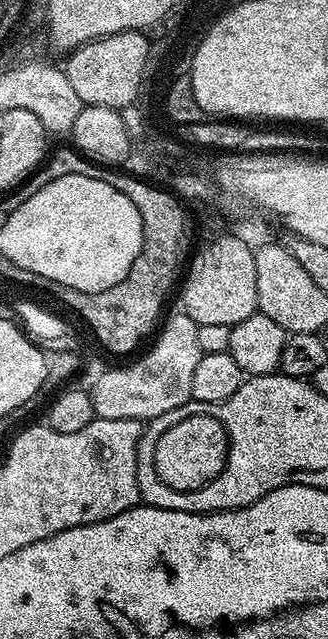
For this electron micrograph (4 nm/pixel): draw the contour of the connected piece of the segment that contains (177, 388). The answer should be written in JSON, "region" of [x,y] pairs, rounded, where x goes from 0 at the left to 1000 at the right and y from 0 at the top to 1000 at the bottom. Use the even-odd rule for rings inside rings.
{"region":[[[534,484],[515,493],[494,501],[491,516],[457,538],[463,543],[448,551],[439,548],[415,568],[320,582],[293,596],[290,606],[274,607],[299,654],[457,659],[491,653],[491,646],[515,646],[515,640],[585,629],[588,584],[601,577],[601,565],[622,556],[613,540],[601,537],[607,507],[552,484]]]}

